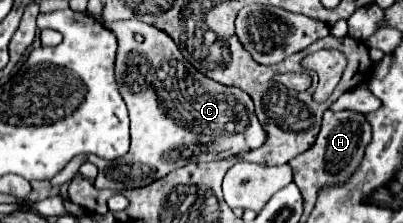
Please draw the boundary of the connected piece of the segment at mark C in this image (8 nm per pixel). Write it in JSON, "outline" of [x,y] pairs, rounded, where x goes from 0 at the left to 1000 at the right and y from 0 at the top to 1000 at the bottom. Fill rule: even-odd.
{"outline":[[[345,85],[290,94],[266,112],[295,175],[285,336],[295,417],[315,462],[320,534],[325,534],[325,668],[310,704],[285,722],[261,722],[236,695],[216,695],[216,722],[246,749],[246,785],[236,803],[241,848],[340,848],[360,839],[439,749],[479,722],[543,722],[563,704],[583,704],[593,686],[628,677],[658,641],[658,587],[633,516],[628,462],[603,462],[603,408],[588,390],[533,390],[533,363],[494,327],[444,229],[429,175],[365,112]]]}

